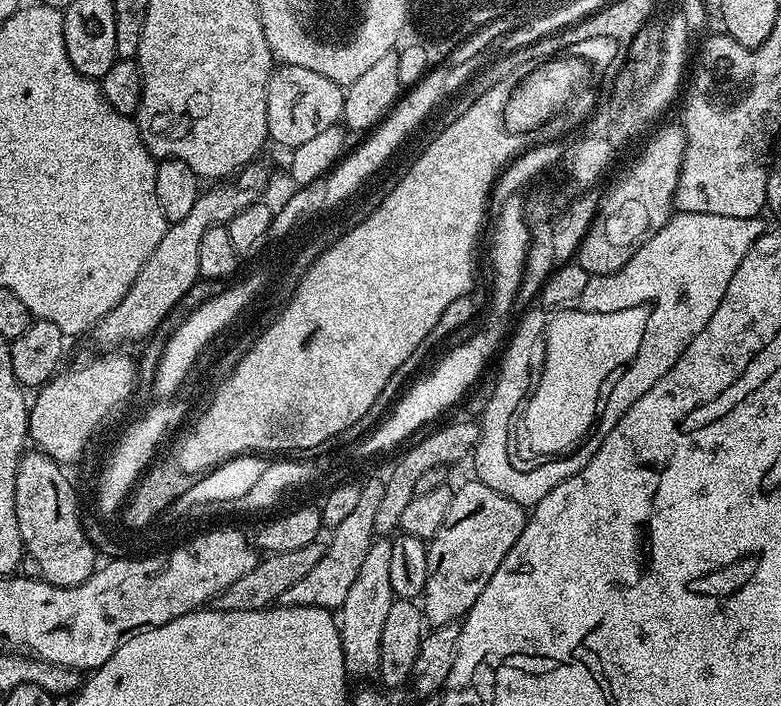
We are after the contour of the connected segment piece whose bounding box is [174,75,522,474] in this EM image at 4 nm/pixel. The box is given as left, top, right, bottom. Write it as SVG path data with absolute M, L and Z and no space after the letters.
M512 75L502 78L502 82L490 86L490 90L486 90L486 94L482 94L482 98L478 98L478 102L474 102L474 106L470 106L470 110L466 110L466 114L462 114L458 122L446 126L446 130L436 132L429 139L420 157L412 162L410 170L406 170L406 178L402 178L402 182L398 182L398 186L394 186L394 190L390 190L390 194L384 196L382 206L378 206L374 214L370 214L370 218L366 218L360 224L351 225L347 229L349 232L345 231L340 239L324 249L317 260L303 269L296 293L281 308L279 316L275 317L265 328L264 333L256 339L251 350L236 363L235 370L207 401L203 409L205 412L197 418L192 432L185 434L180 449L175 449L176 463L182 471L203 474L241 454L268 454L264 452L288 454L297 445L315 444L317 440L323 440L323 442L330 440L332 432L339 431L339 428L351 423L356 416L360 416L360 413L367 409L368 405L371 405L372 397L380 391L380 385L387 380L388 374L397 371L414 354L419 344L424 342L434 326L437 326L438 320L445 313L446 306L450 305L454 298L462 298L473 291L471 289L472 247L480 236L480 223L484 218L486 219L486 209L489 207L493 184L499 179L501 172L516 159L522 148L521 137L507 132L501 115L505 96L508 96L512 83Z

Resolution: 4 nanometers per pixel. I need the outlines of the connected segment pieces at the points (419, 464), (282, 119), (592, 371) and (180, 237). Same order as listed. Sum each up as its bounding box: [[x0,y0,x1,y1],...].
[[373,422,480,538],[266,65,344,149],[530,306,644,442],[94,162,268,350]]

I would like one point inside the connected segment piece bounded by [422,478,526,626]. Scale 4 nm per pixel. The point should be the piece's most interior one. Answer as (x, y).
(481, 525)

